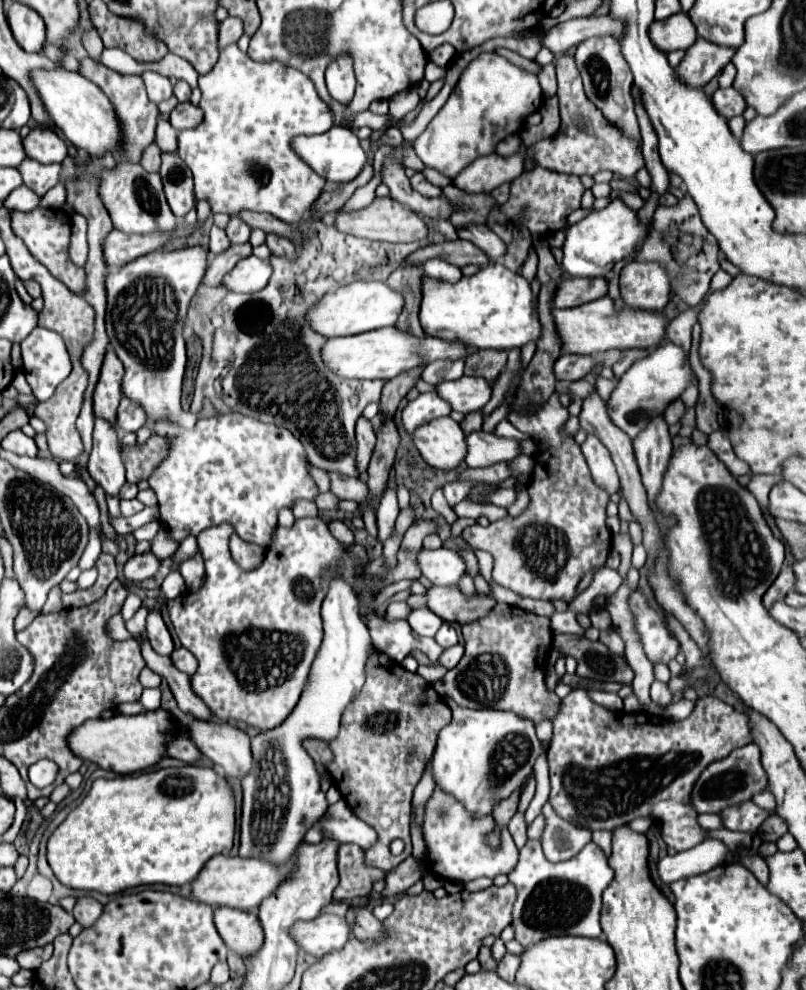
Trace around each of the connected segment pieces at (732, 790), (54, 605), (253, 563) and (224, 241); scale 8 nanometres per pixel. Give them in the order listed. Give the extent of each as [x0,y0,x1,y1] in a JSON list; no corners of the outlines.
[[692,742,766,814],[42,586,60,612],[229,534,266,570],[210,226,230,254]]

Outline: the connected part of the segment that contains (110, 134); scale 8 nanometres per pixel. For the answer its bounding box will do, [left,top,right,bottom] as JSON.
[30,68,120,156]

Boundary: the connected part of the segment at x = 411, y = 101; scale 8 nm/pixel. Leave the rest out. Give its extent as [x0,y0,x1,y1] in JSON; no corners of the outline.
[390,88,420,120]

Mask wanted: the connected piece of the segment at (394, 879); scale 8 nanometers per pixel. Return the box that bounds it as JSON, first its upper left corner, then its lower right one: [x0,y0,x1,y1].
[382,856,422,898]

